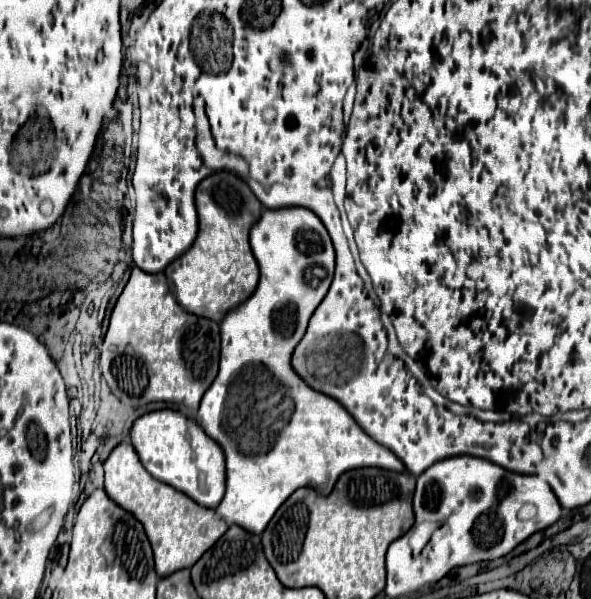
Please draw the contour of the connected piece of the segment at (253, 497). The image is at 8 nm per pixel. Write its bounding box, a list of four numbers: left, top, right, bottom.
[197,206,407,534]

